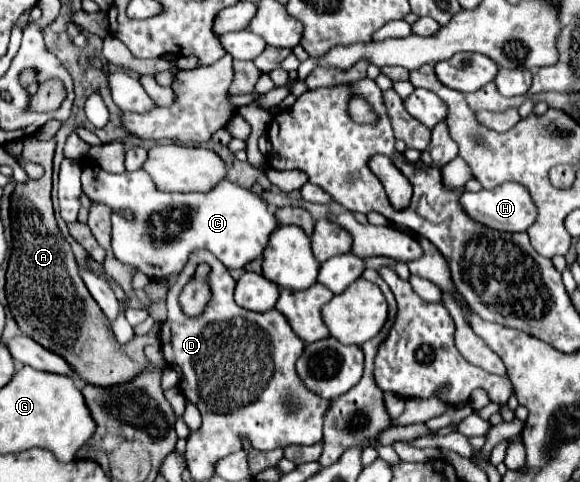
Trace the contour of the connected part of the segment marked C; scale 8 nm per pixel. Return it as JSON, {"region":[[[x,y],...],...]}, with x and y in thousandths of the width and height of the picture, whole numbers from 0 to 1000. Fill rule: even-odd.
{"region":[[[140,330],[136,342],[143,400],[160,421],[178,421],[191,434],[195,529],[209,546],[247,562],[257,579],[281,579],[295,566],[309,566],[326,525],[336,517],[364,521],[391,558],[416,558],[453,529],[464,488],[481,467],[453,409],[398,376],[381,376],[360,400],[284,400],[267,388],[264,371],[247,351],[195,363],[160,334]],[[205,434],[226,434],[233,459],[216,459],[202,442]]]}

